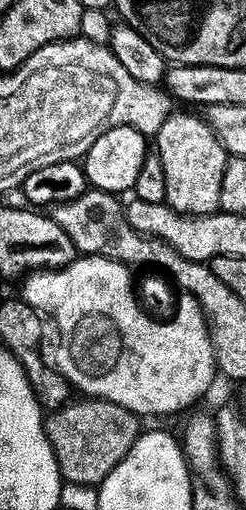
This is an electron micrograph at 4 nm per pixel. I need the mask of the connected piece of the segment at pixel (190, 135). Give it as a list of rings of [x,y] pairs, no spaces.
[[[177,112],[175,121],[176,125],[172,125],[171,120],[162,121],[161,131],[154,138],[154,145],[160,148],[164,177],[168,180],[167,204],[192,217],[209,217],[212,213],[221,212],[223,176],[230,160],[221,134],[205,118],[204,122],[192,113]]]

